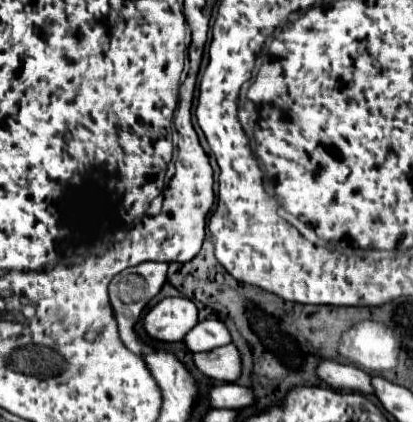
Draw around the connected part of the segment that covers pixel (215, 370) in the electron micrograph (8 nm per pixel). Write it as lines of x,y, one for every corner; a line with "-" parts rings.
232,343
216,347
206,353
196,353
192,359
194,359
194,365
198,367
198,371
214,381
234,383
242,371
240,353

